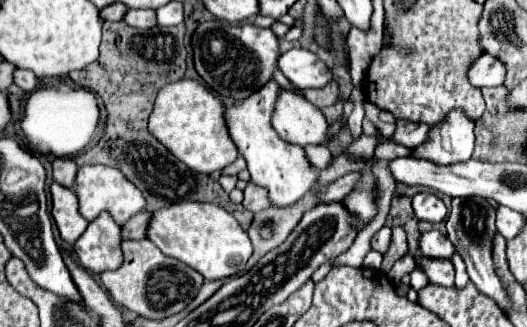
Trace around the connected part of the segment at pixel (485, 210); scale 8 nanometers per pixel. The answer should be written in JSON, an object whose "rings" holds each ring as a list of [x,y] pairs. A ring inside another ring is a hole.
{"rings":[[[453,197],[451,199],[451,211],[447,217],[447,235],[449,235],[451,243],[455,245],[457,253],[463,257],[469,279],[475,283],[475,287],[481,293],[495,299],[499,303],[499,307],[505,311],[505,309],[509,309],[509,297],[507,297],[503,283],[495,275],[493,261],[491,261],[491,239],[493,239],[495,231],[497,231],[495,229],[495,209],[487,203],[487,199],[483,199],[483,197]]]}

